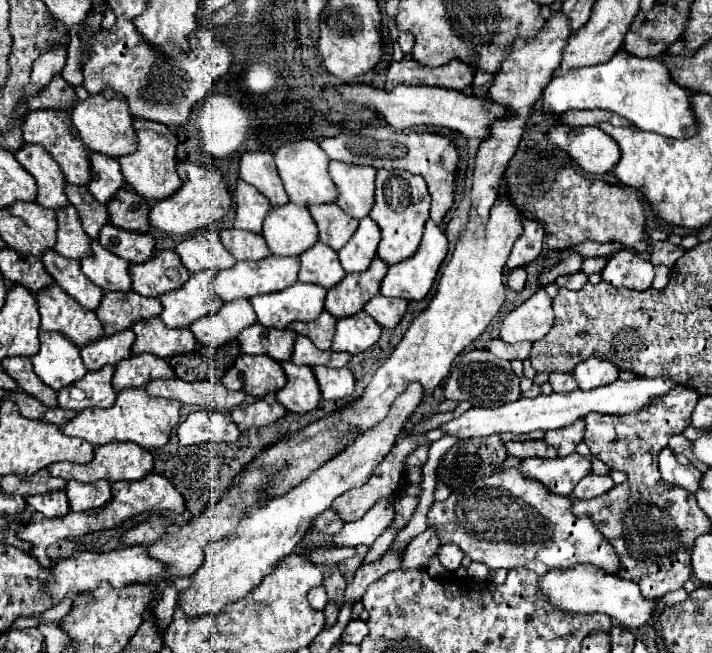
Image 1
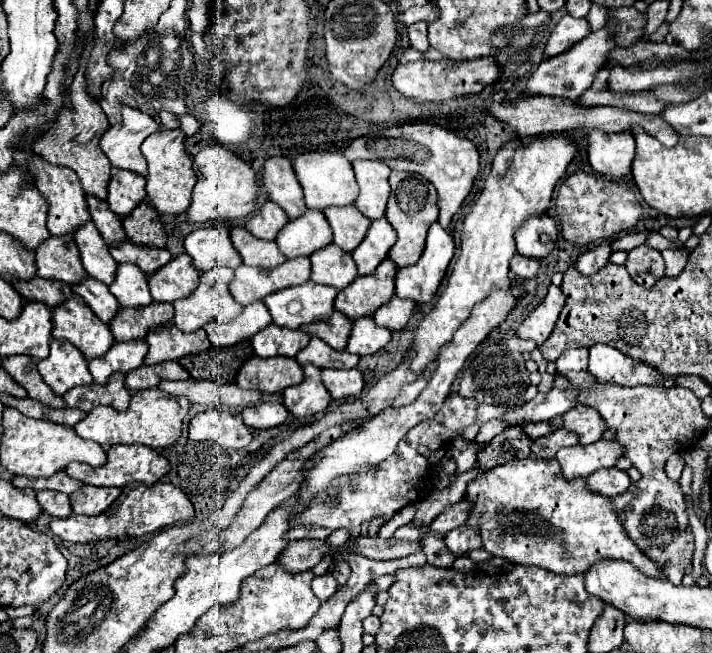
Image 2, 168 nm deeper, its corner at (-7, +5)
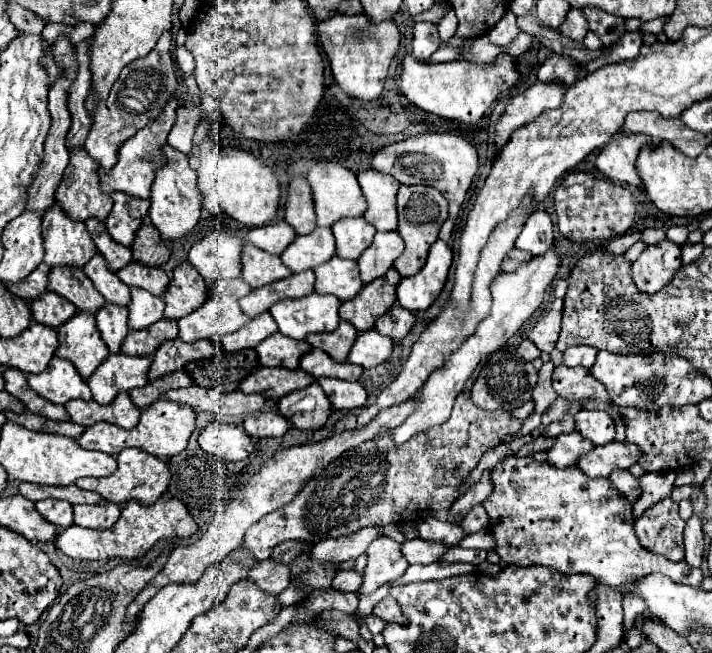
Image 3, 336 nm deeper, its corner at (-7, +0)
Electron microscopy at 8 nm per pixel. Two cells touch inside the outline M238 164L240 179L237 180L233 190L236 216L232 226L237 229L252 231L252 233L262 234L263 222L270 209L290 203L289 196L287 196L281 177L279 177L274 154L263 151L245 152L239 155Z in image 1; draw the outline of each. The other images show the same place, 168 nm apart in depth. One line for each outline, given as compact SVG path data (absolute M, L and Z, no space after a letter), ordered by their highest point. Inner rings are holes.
M263 151L245 152L239 155L238 164L240 180L258 189L269 199L272 207L290 203L275 165L274 154Z
M239 179L233 190L233 200L235 201L236 216L232 226L262 234L264 219L272 209L269 199L258 189L254 189L247 182Z

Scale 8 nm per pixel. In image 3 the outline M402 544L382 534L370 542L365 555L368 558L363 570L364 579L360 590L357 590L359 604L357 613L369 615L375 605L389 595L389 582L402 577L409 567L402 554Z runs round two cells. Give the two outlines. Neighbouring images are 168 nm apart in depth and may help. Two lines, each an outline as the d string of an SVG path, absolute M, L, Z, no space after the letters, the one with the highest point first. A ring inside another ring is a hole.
M383 534L370 542L365 551L368 561L363 570L363 584L360 590L357 590L359 598L371 595L382 585L402 577L409 563L402 554L401 547L401 543Z
M386 584L379 587L379 589L374 593L371 593L371 595L359 598L358 609L356 612L361 615L369 615L370 613L373 613L375 605L377 605L379 601L382 601L384 597L388 596L389 592L390 587Z

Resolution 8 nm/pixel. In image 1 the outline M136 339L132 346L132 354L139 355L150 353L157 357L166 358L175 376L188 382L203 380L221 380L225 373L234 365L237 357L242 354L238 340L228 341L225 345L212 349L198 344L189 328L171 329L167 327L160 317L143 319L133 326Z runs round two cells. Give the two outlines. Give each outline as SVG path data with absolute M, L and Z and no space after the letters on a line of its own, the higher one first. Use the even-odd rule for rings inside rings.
M160 317L143 319L132 330L136 336L132 346L134 355L150 353L168 359L191 353L198 346L198 341L189 328L171 329Z
M238 340L212 349L198 344L195 351L167 359L175 376L188 382L221 380L242 354Z

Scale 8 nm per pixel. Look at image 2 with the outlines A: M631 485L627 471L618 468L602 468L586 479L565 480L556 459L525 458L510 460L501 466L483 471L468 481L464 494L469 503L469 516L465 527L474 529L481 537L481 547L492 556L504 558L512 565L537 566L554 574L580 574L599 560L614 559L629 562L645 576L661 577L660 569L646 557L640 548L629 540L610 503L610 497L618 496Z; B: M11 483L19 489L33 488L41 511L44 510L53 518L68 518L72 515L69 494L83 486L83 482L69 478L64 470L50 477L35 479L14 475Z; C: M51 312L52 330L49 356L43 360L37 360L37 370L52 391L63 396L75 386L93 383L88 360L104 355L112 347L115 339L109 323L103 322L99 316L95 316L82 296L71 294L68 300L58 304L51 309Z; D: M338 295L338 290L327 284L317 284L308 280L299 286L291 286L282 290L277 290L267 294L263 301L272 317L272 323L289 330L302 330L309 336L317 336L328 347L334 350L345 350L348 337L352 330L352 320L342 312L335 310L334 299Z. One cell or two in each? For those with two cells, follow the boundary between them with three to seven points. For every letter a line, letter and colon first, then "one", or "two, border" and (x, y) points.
A: two, border (585, 479), (584, 482), (589, 490), (606, 495), (609, 498)
B: two, border (36, 492), (41, 489), (54, 489), (68, 495)
C: two, border (51, 337), (67, 340), (87, 360)
D: two, border (334, 308), (326, 319), (310, 321), (299, 329)

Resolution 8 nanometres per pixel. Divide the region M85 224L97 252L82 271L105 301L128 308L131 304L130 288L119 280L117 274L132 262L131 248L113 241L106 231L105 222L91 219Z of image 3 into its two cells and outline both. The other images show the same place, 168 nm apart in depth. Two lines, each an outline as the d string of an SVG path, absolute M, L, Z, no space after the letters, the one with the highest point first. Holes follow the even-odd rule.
M91 219L87 220L85 224L97 252L104 257L108 270L118 274L129 262L132 262L131 248L113 241L106 231L105 222L97 222L97 220Z
M99 252L82 268L84 274L92 281L94 288L101 293L109 304L128 308L131 304L131 294L128 285L122 283L113 271L108 270L104 257Z

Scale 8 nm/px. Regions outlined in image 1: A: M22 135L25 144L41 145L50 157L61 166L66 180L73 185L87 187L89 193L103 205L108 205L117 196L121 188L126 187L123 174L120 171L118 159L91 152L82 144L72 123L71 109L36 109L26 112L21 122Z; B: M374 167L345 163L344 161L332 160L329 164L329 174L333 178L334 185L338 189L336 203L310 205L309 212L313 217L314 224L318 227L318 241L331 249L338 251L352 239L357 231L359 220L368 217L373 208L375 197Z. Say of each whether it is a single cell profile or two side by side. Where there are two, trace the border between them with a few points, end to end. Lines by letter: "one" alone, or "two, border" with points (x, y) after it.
A: two, border (92, 152), (89, 156), (91, 178), (88, 186)
B: two, border (336, 204), (347, 213), (358, 220)

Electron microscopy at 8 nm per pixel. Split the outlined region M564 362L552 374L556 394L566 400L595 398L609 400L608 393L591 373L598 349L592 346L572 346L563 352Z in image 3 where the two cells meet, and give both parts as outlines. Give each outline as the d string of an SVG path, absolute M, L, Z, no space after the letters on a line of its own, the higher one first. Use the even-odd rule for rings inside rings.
M578 345L569 347L563 353L564 365L568 367L582 366L591 369L596 361L598 349L592 346Z
M564 363L558 365L552 374L553 387L556 394L566 400L583 400L585 398L595 398L609 400L608 393L595 379L591 369L576 366L568 367Z

